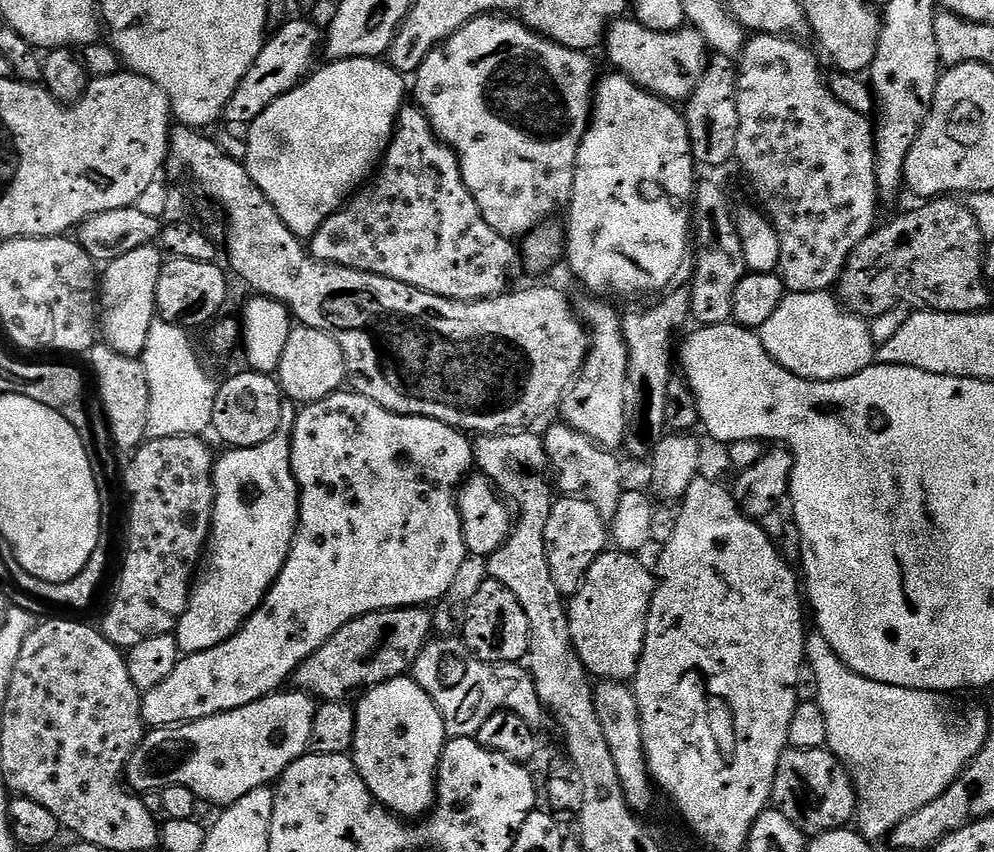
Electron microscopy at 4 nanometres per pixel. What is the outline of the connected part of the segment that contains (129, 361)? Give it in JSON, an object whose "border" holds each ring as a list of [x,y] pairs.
{"border":[[[103,342],[93,344],[86,359],[92,363],[93,374],[100,379],[100,400],[104,403],[104,416],[113,442],[127,450],[139,448],[146,439],[146,414],[150,410],[150,386],[146,382],[143,359],[116,353]]]}

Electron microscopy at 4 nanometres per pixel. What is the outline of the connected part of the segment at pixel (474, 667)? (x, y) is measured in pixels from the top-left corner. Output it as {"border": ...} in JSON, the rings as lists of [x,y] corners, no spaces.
{"border":[[[459,640],[429,641],[413,664],[412,677],[429,694],[443,716],[445,735],[451,739],[475,737],[491,714],[510,711],[531,727],[544,718],[531,673],[520,664],[490,664],[468,655]]]}

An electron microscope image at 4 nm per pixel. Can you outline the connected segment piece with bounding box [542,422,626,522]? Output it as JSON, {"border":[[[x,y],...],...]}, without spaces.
{"border":[[[556,422],[548,433],[543,433],[542,439],[555,487],[559,491],[561,488],[564,496],[578,496],[581,500],[590,502],[590,506],[598,510],[598,514],[605,522],[612,521],[615,511],[618,510],[618,498],[622,498],[626,490],[624,468],[616,457],[617,453],[600,447],[563,422]]]}

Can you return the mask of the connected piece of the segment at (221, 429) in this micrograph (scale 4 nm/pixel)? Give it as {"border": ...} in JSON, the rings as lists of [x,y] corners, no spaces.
{"border":[[[245,370],[217,387],[212,428],[228,443],[229,449],[253,448],[280,431],[284,405],[275,375]]]}

